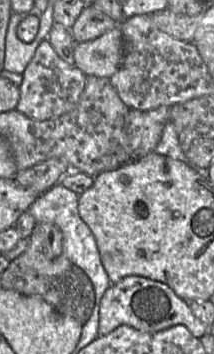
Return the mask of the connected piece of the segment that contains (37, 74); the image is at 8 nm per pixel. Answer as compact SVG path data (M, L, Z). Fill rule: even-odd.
M48 40L42 41L25 71L16 110L30 119L44 121L58 118L73 110L85 88L87 76L77 67L64 62Z

